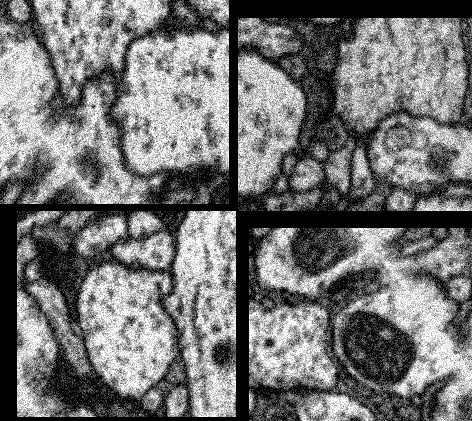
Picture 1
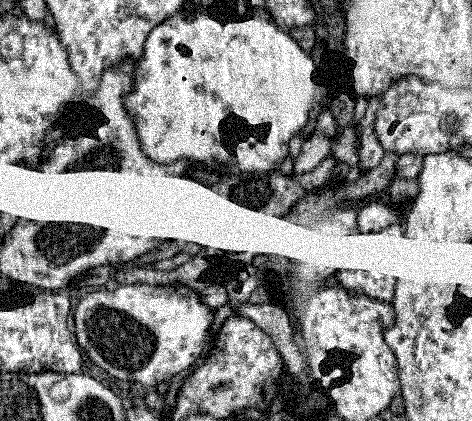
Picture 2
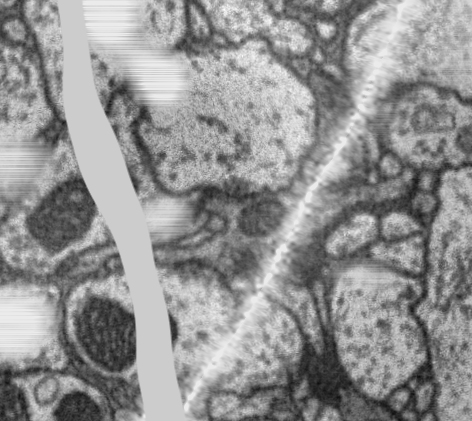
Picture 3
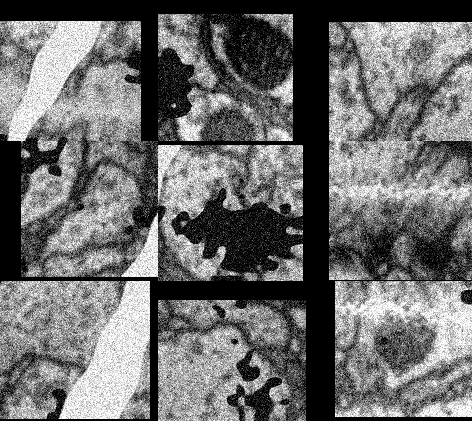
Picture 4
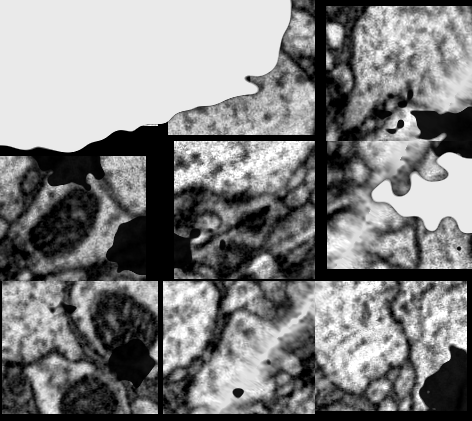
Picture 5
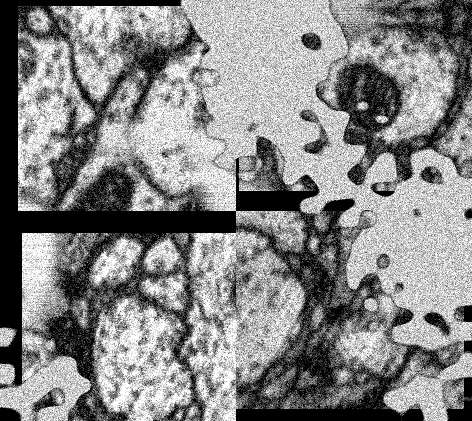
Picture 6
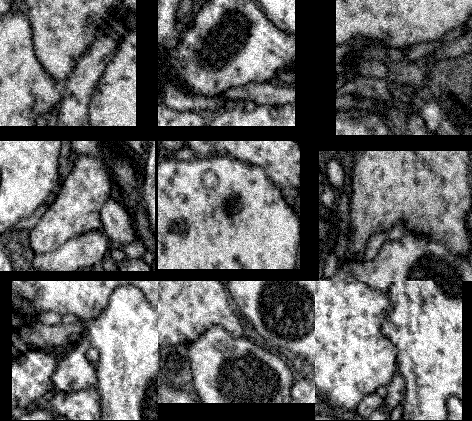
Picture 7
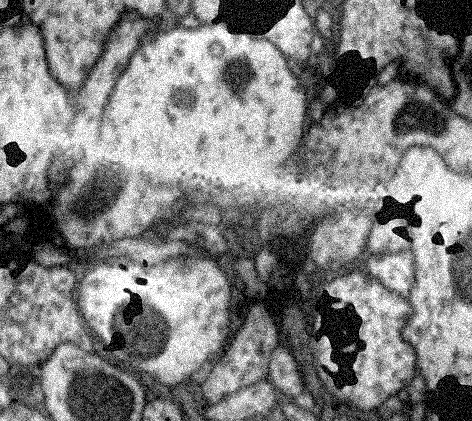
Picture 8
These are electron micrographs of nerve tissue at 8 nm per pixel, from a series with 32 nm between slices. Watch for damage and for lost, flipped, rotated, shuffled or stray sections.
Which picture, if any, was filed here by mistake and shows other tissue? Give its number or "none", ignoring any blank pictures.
none

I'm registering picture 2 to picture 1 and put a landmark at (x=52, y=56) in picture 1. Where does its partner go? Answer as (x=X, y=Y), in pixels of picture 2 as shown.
(x=70, y=53)

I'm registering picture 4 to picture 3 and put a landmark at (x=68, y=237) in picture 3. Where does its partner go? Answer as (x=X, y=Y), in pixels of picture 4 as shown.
(x=413, y=358)

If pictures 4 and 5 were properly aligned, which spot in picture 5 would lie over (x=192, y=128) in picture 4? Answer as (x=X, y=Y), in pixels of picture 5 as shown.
(x=53, y=399)

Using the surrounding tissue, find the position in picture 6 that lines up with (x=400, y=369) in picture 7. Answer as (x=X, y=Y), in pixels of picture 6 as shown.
(x=197, y=393)

